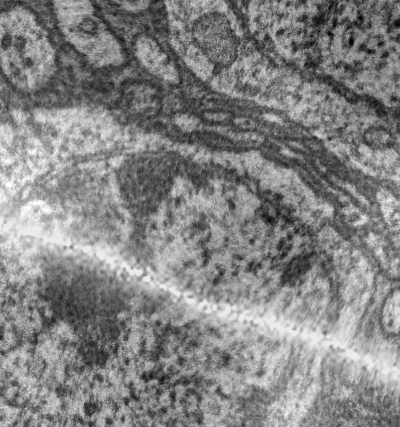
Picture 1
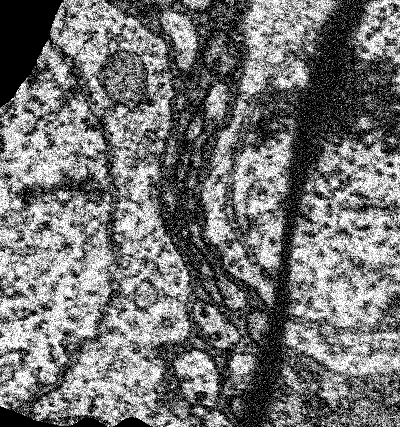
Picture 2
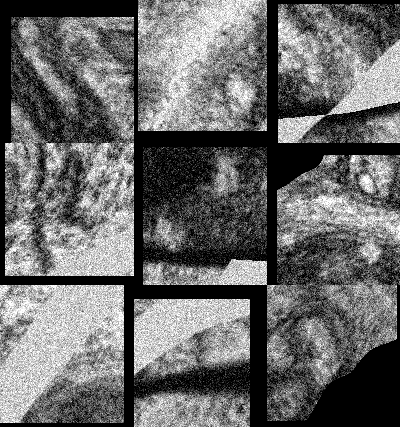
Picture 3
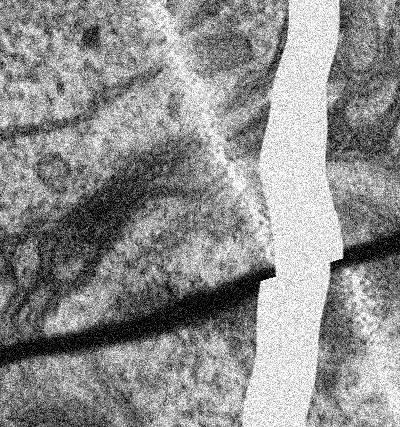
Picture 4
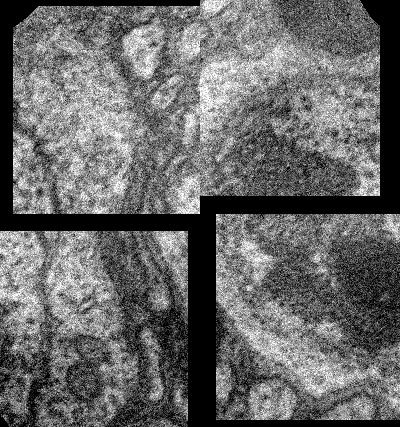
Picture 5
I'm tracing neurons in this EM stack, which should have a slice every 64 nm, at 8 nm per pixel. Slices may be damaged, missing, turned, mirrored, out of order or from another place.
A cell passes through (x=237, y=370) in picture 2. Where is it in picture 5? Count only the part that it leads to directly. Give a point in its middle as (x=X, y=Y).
(x=197, y=39)

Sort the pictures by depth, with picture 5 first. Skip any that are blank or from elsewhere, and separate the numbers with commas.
5, 3, 4, 1, 2

